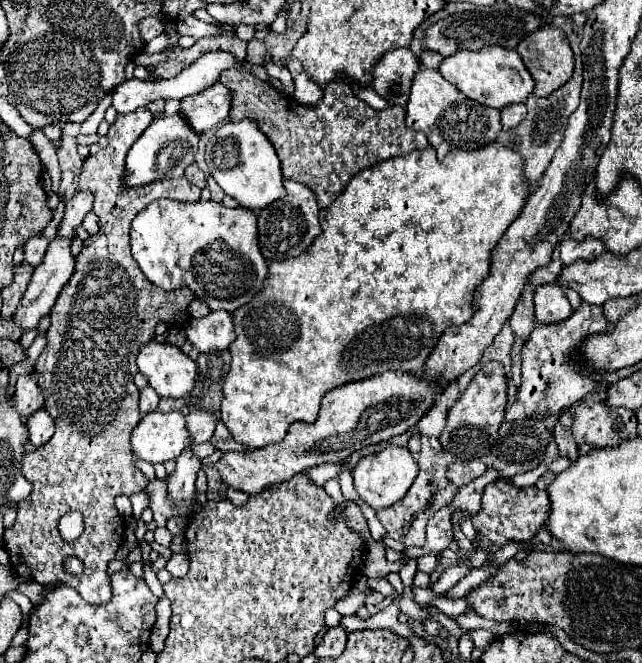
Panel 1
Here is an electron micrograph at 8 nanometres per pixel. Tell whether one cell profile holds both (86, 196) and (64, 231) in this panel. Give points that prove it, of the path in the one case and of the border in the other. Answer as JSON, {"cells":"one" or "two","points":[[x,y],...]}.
{"cells":"one","points":[[74,213]]}

